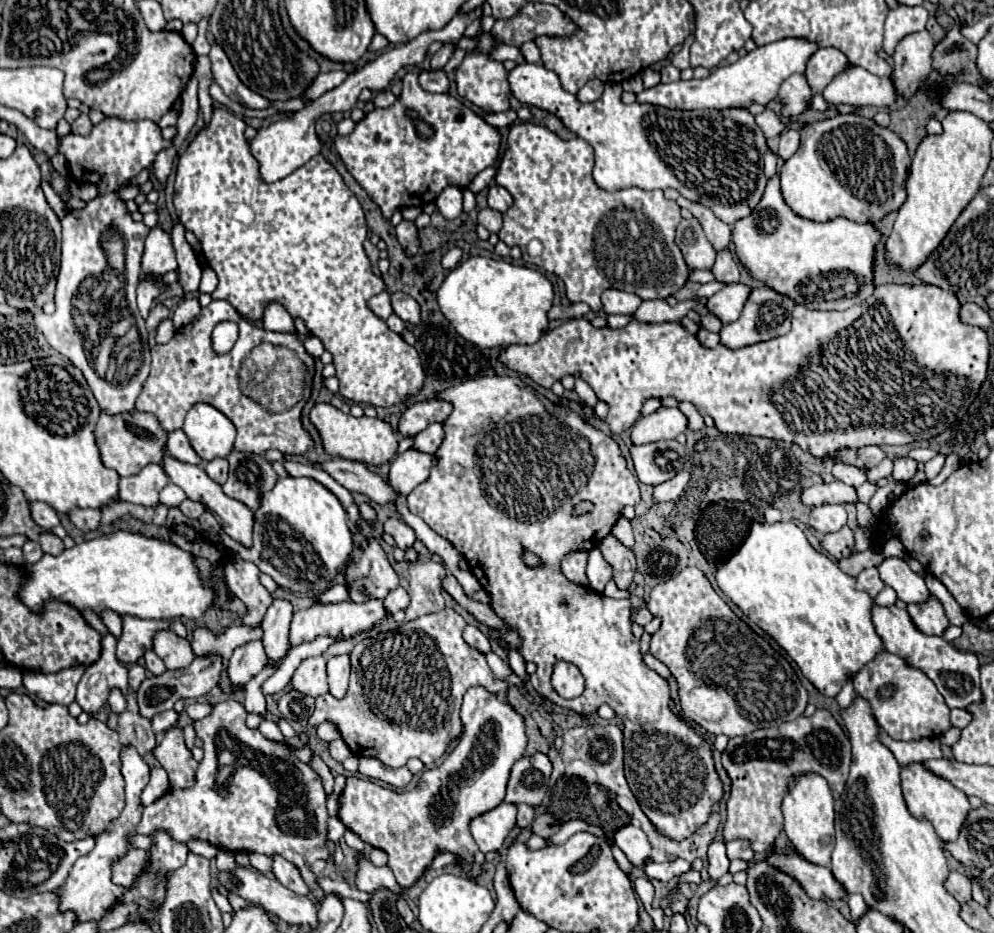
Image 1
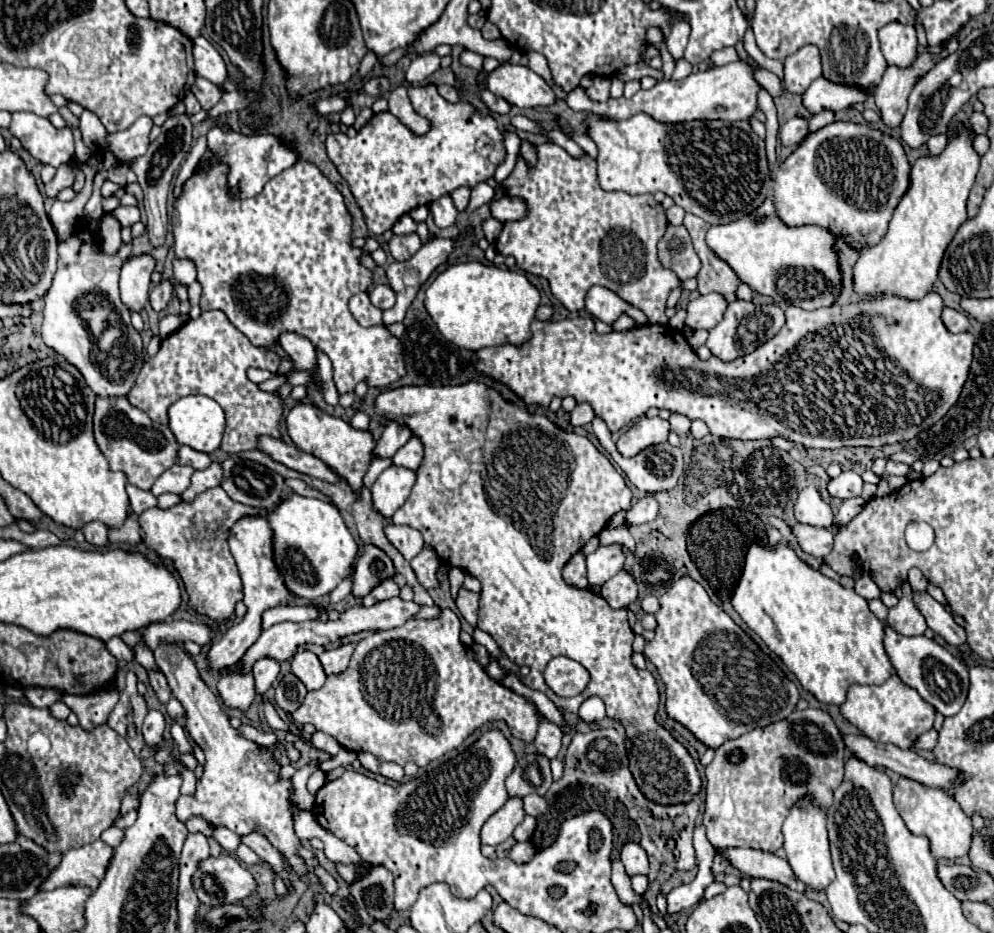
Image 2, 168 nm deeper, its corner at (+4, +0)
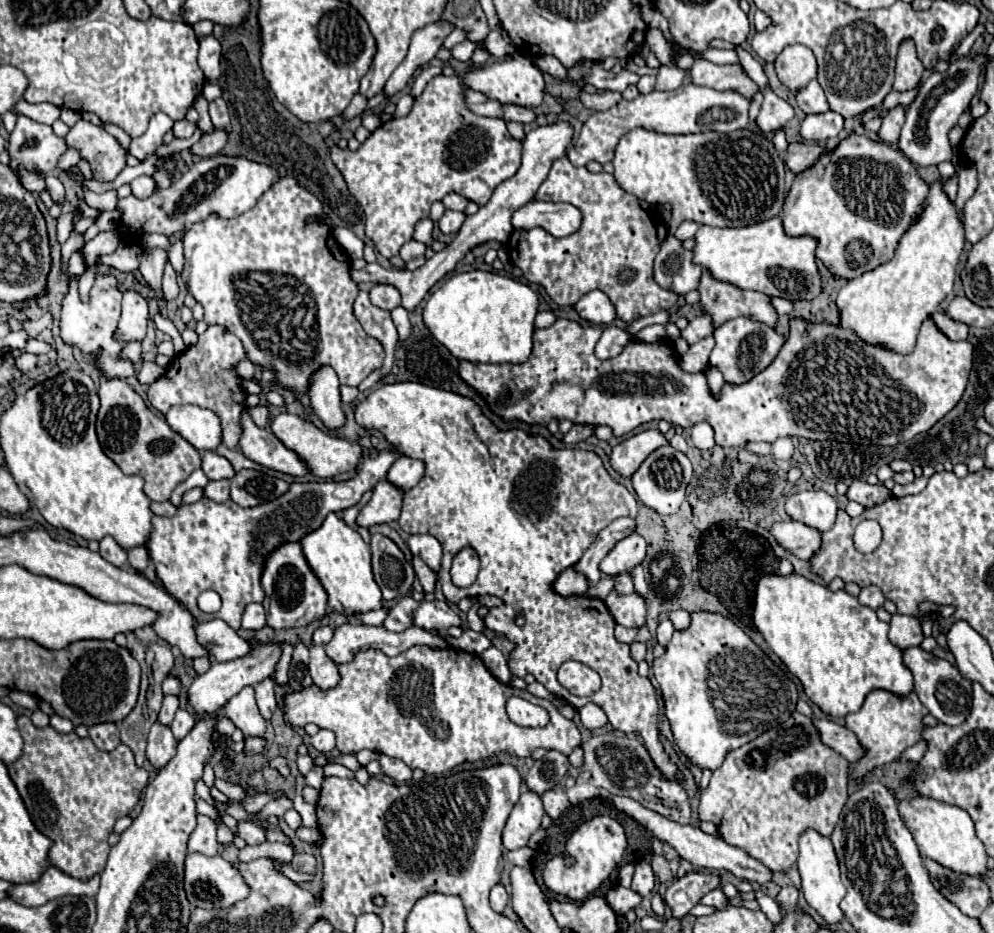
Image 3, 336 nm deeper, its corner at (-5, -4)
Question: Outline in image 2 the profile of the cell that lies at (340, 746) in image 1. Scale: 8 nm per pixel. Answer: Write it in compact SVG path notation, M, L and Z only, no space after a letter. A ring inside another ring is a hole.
M315 732L315 734L313 734L313 738L311 738L311 742L313 742L313 746L315 746L315 748L319 748L319 750L327 752L329 756L337 756L337 754L339 754L339 750L341 750L339 742L337 742L333 736L325 734L325 732Z

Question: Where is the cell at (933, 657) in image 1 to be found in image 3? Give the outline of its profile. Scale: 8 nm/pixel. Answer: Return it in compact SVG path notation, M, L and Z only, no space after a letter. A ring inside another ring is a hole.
M918 646L904 650L904 662L914 676L914 692L938 722L948 726L958 726L968 718L970 706L972 706L972 682L966 680L954 664L950 664L948 660L936 658L934 654L924 652Z

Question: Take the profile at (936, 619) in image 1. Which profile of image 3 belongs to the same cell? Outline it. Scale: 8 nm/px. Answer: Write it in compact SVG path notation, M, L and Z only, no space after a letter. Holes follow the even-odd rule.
M904 614L892 616L892 620L890 620L890 642L892 644L906 650L910 646L920 646L922 640L924 640L922 626L916 618L904 616Z

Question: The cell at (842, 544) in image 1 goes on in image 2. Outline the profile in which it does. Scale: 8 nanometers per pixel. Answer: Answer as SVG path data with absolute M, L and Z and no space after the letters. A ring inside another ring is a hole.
M797 524L793 526L793 532L799 538L799 546L817 558L825 558L829 550L833 550L833 530L831 528L815 528Z

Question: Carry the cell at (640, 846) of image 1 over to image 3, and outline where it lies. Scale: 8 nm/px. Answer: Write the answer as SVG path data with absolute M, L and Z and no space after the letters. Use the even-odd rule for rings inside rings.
M638 862L636 864L636 874L634 874L634 880L632 880L632 890L638 892L642 898L646 898L654 888L654 872L650 868L648 862Z

